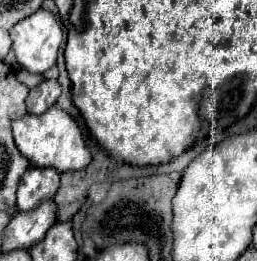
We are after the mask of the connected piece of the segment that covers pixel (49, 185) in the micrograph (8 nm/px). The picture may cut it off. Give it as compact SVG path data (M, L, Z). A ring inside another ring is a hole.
M27 168L17 190L17 210L29 212L43 200L55 198L59 190L59 172L55 168Z

